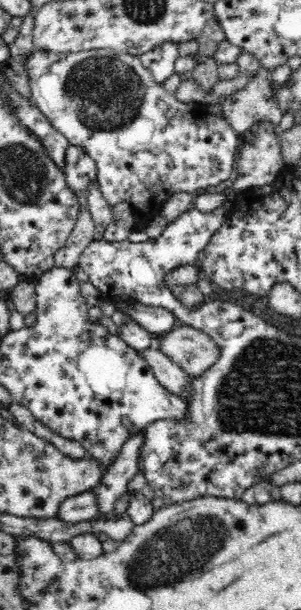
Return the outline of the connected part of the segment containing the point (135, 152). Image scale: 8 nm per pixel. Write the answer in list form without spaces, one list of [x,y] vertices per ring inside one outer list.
[[[92,49],[79,53],[51,53],[34,50],[29,55],[21,55],[25,67],[29,73],[29,83],[31,100],[41,110],[41,113],[49,120],[49,123],[55,127],[59,133],[63,134],[70,145],[77,146],[89,154],[95,162],[95,172],[97,172],[97,184],[99,191],[103,195],[105,201],[111,206],[113,223],[105,227],[103,240],[109,242],[126,241],[129,237],[145,228],[145,225],[153,217],[159,215],[161,208],[164,207],[168,200],[175,193],[197,193],[220,188],[225,184],[229,184],[234,177],[236,156],[239,155],[239,148],[242,146],[241,136],[233,130],[228,120],[221,119],[217,115],[210,113],[205,104],[189,102],[183,103],[179,101],[173,93],[169,93],[161,84],[155,81],[153,74],[141,63],[139,56],[134,56],[125,52],[117,52],[113,49]]]

